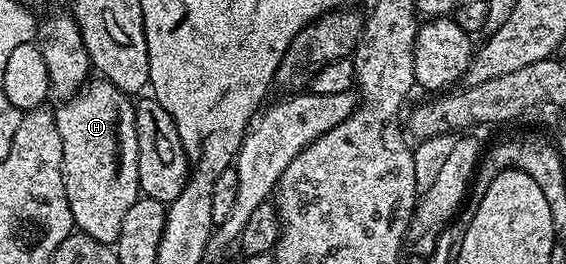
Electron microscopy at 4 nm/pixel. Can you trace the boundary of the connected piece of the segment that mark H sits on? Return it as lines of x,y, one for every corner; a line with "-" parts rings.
95,78
88,81
77,91
76,94
70,95
59,108
56,107
54,114
56,116
56,128
59,130
60,140
63,141
63,166
64,172
64,186
67,192
69,207
71,208
72,218
76,229
85,235
91,236
92,239
99,240
100,243
107,243
114,245
118,238
119,233
122,232
123,218
127,216
128,209
137,202
140,198
140,186
138,184
139,178
139,146
138,146
138,133
135,132
134,112
136,107
132,99
122,93
121,90
115,88
114,85
102,78

